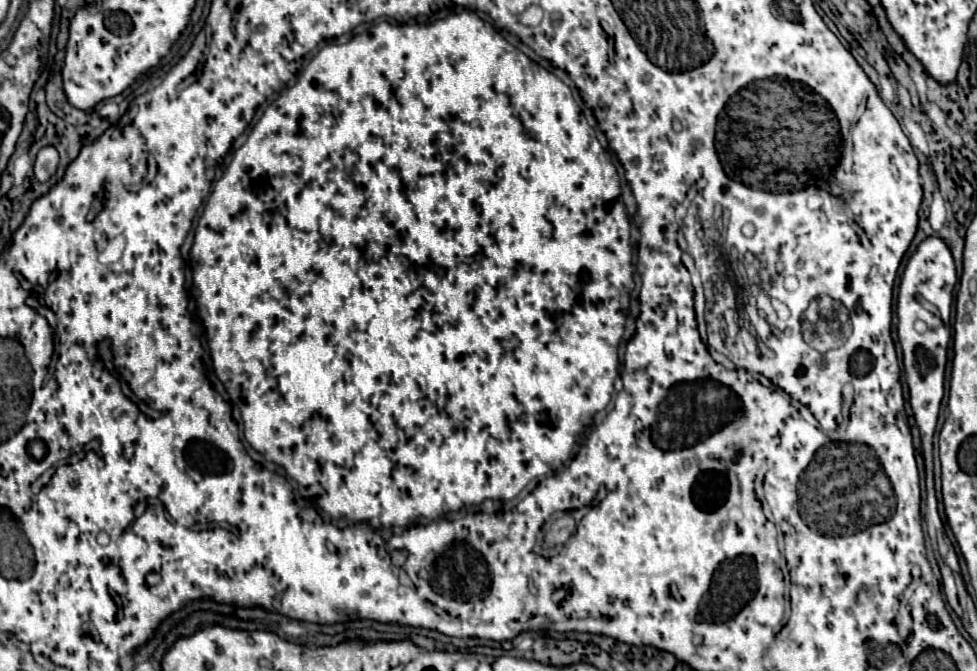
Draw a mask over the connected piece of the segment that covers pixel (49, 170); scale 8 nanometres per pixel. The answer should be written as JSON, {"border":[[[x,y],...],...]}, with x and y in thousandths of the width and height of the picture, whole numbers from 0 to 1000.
{"border":[[[44,219],[38,228],[38,240],[36,240],[36,264],[40,273],[50,270],[60,246],[60,228],[56,219]]]}

